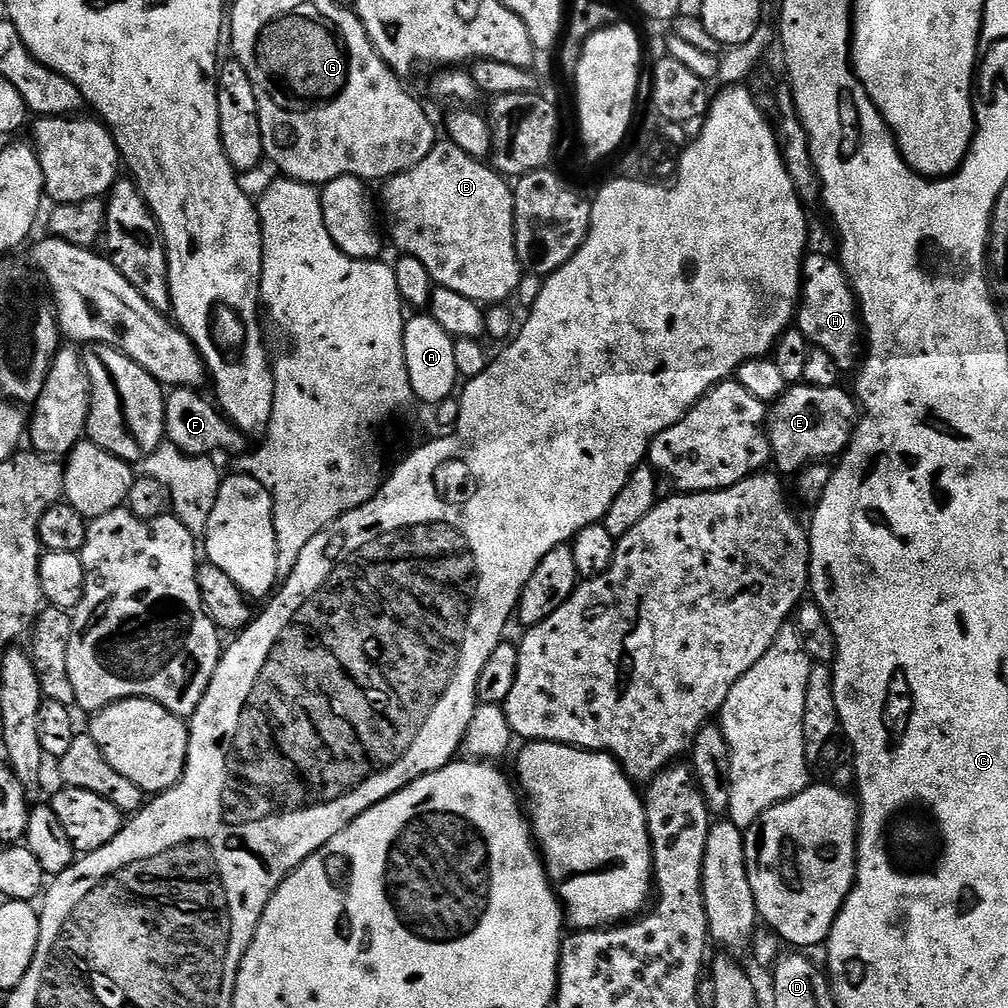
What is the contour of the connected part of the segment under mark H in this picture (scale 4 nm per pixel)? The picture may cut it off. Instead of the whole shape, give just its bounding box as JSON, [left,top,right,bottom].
[798,256,862,370]

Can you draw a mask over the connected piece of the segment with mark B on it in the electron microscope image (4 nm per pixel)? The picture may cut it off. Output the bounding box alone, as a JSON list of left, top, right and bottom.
[384,142,522,306]

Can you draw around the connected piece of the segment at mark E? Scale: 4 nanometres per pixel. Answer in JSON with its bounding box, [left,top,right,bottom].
[768,383,858,474]

